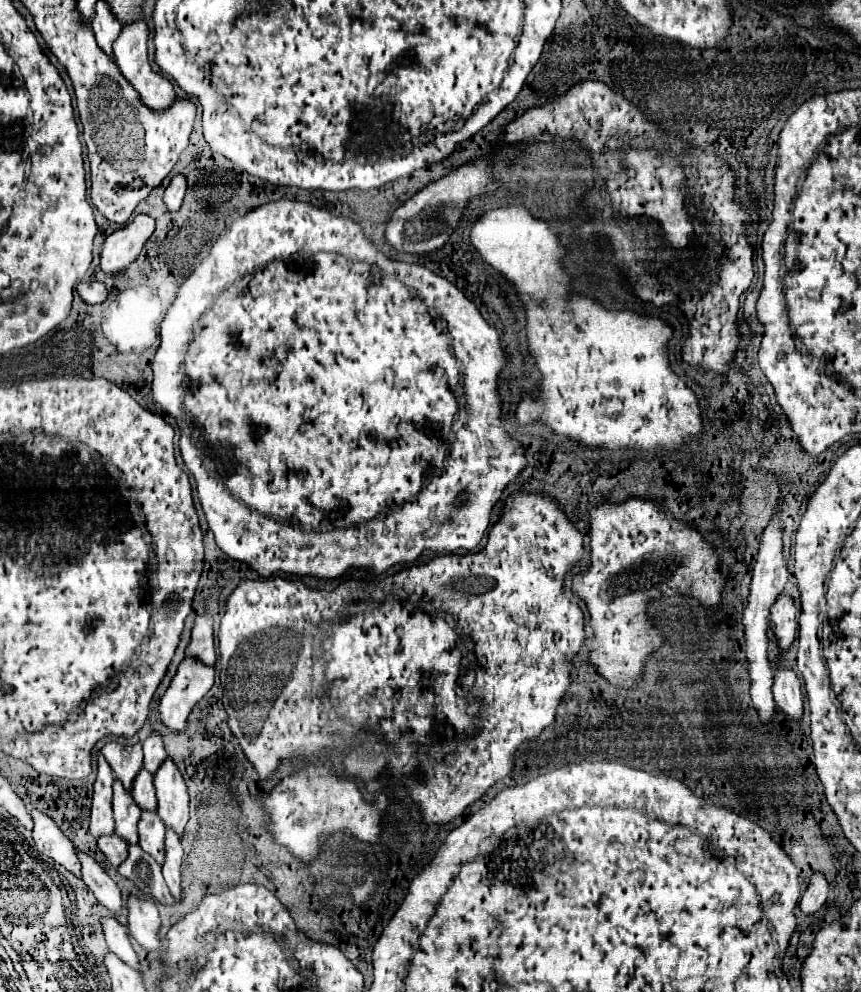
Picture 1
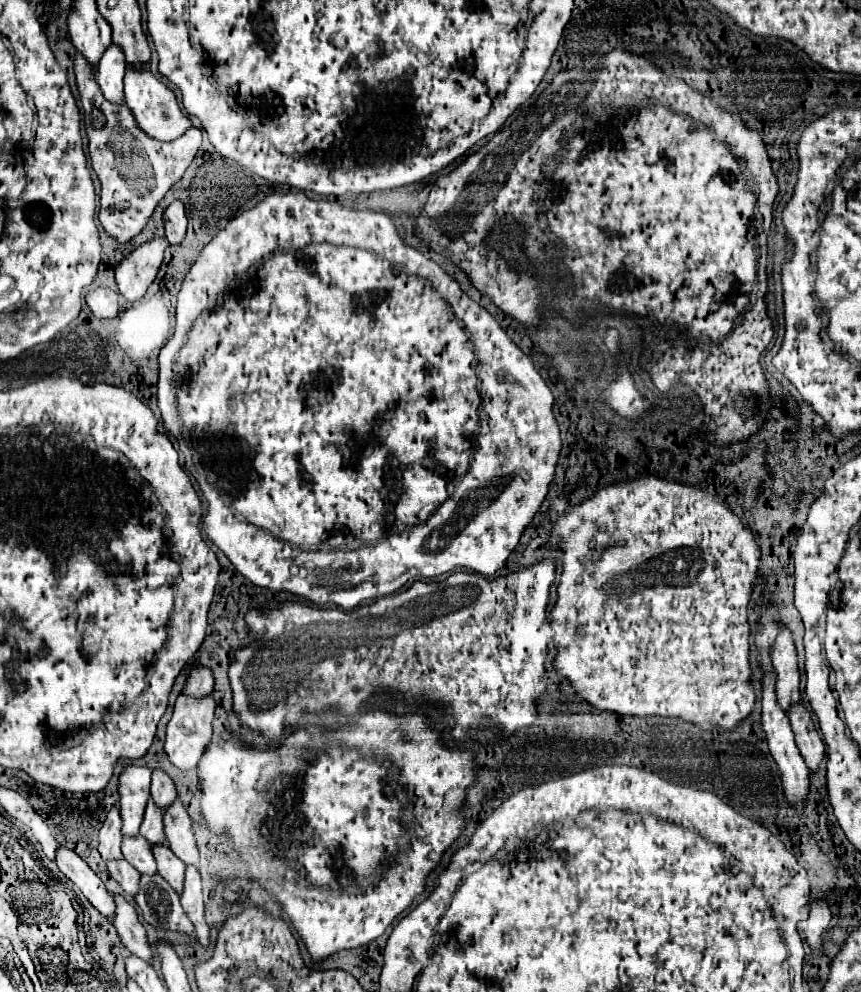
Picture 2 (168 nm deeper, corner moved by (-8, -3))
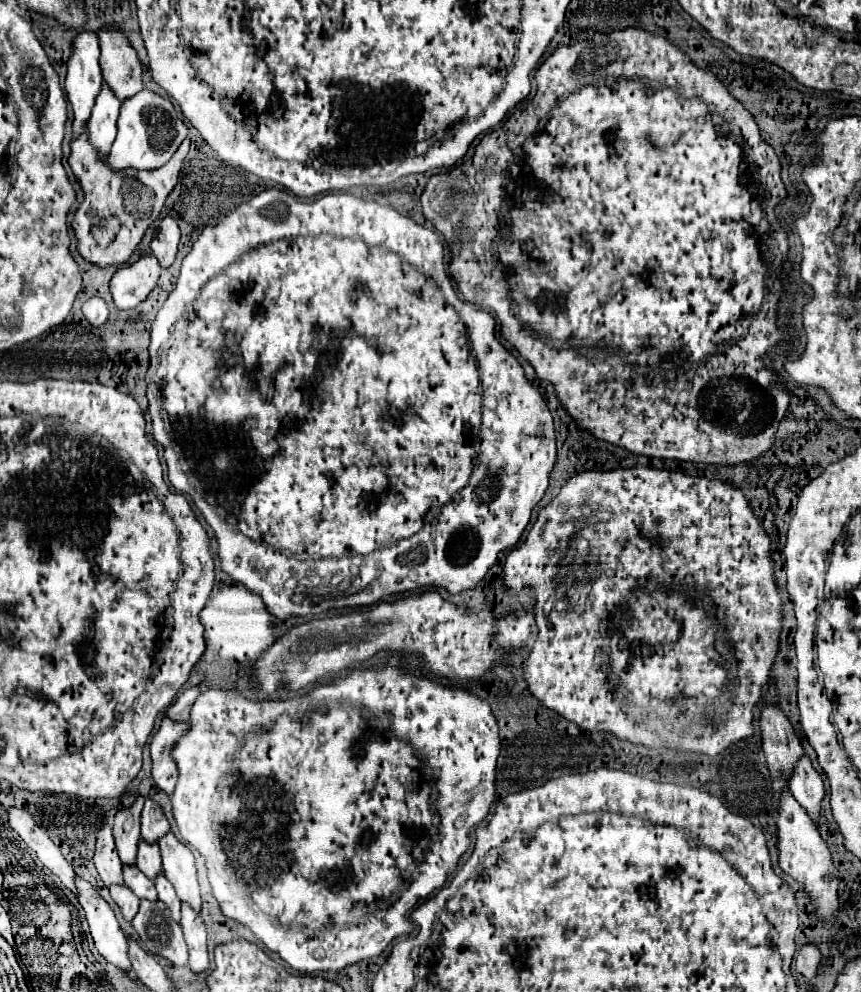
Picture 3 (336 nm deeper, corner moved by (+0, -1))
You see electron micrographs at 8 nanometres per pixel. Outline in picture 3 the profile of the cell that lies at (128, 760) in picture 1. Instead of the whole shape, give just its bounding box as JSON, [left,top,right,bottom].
[113,797,143,865]

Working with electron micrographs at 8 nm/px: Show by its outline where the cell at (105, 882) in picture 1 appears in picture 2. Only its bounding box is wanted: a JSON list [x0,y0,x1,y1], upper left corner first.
[113,895,151,961]

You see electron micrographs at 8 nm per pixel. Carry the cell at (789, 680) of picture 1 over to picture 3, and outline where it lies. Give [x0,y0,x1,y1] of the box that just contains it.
[789,755,825,825]

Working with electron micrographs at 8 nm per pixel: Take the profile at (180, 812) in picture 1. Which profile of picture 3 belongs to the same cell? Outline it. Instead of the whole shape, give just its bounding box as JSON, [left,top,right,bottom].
[159,833,201,913]

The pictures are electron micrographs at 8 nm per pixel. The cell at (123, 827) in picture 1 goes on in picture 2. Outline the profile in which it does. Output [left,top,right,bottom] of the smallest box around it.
[123,835,157,875]

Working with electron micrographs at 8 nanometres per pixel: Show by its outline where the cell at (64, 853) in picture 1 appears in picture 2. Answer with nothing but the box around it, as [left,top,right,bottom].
[55,845,115,917]

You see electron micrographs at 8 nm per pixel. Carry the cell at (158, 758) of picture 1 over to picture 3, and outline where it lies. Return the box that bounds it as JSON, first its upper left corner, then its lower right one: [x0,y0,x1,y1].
[141,799,169,843]

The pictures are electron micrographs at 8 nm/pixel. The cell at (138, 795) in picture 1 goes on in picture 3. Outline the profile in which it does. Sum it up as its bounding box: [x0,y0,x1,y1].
[137,841,161,881]

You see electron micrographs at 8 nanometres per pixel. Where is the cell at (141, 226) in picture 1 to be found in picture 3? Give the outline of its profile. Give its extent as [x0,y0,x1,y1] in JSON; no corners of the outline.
[111,255,161,309]

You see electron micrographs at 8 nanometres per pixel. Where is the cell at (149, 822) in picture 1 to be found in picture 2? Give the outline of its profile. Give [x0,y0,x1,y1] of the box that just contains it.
[153,843,185,893]

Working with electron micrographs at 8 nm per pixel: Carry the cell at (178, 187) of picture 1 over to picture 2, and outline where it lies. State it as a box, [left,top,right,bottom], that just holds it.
[163,199,187,243]

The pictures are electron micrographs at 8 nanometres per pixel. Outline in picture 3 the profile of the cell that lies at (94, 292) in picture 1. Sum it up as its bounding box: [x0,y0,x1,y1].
[83,297,109,327]

